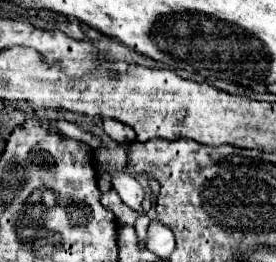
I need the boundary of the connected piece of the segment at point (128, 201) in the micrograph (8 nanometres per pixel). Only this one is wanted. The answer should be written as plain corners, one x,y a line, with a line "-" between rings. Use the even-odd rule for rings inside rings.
121,171
121,173
113,175
113,189
119,193
121,201
127,207
141,213
141,201
143,201
145,189
141,187
141,183
137,179
133,179
127,171

